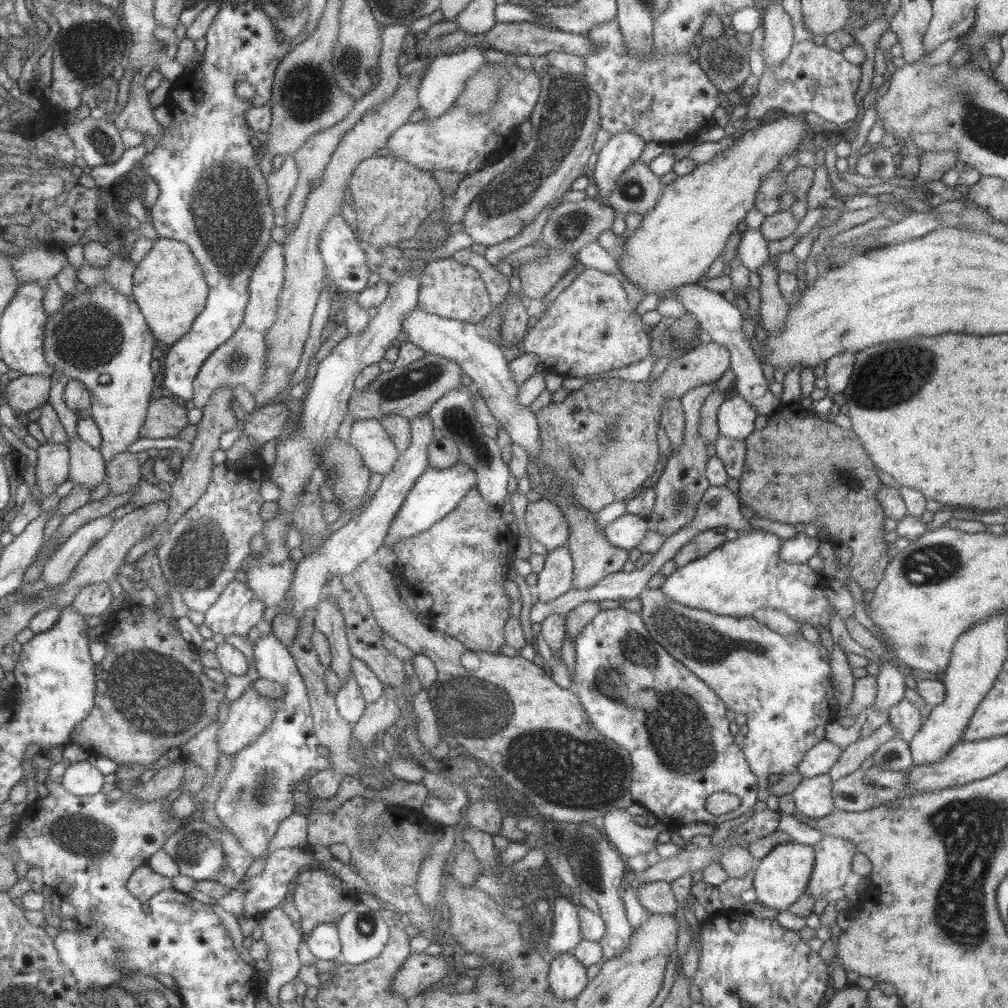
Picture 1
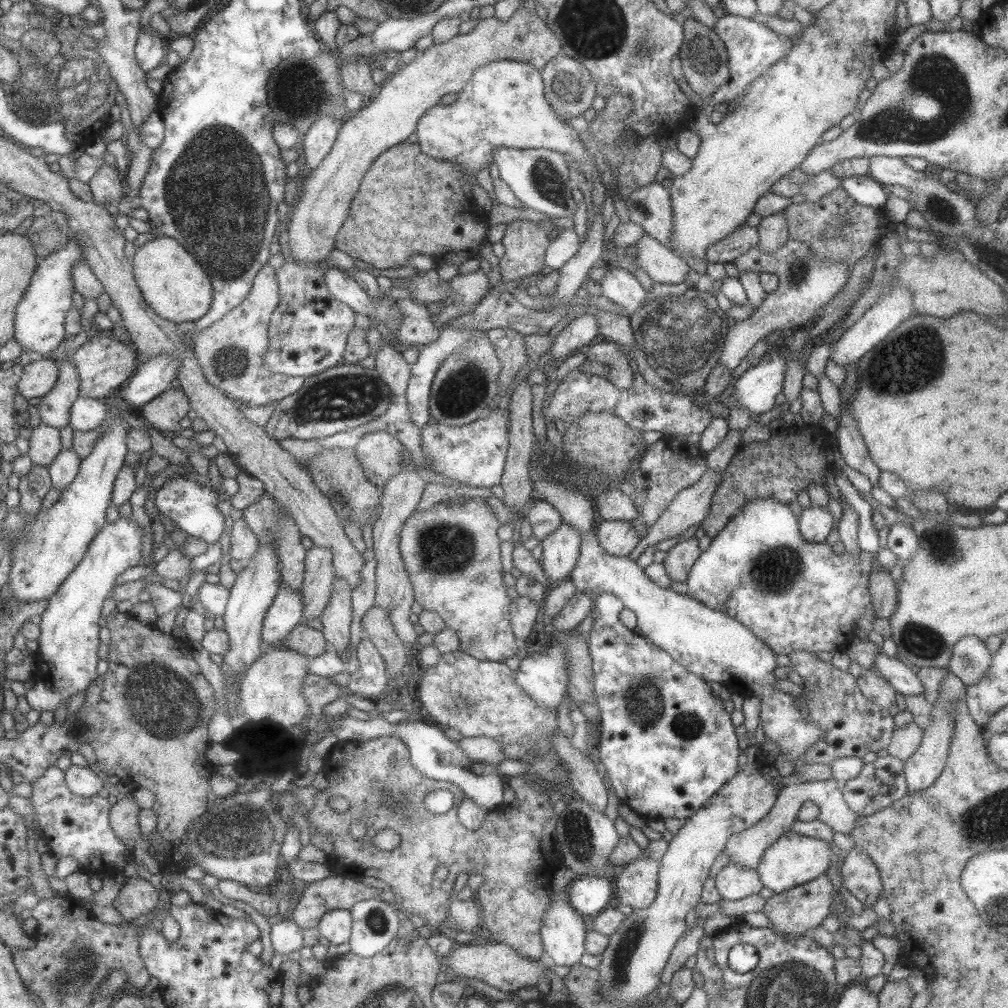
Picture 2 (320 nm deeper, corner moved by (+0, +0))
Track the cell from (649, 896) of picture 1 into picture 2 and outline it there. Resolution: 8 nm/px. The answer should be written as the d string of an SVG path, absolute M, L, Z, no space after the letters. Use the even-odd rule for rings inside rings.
M641 856L623 866L621 874L613 879L620 905L647 908L656 897L658 868L658 861Z

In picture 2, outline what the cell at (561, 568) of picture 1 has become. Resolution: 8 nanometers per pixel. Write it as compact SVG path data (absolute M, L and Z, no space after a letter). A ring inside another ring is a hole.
M562 522L542 540L541 567L552 584L569 578L579 556L579 531Z

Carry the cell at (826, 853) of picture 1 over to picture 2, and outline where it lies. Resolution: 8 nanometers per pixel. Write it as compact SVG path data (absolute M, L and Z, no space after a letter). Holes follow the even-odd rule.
M823 873L810 882L774 893L765 899L762 911L766 913L770 928L782 936L799 936L809 928L820 926L821 921L830 913L829 904L835 894L830 882L829 877Z

